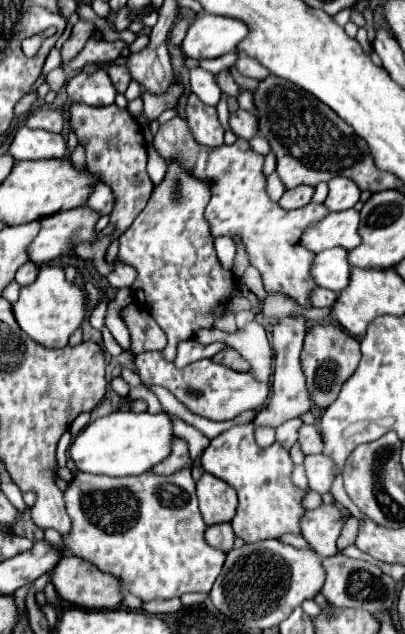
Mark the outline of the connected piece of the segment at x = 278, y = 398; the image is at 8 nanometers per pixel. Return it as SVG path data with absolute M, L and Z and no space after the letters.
M284 318L278 320L272 328L272 342L276 350L276 364L274 364L274 380L272 380L272 396L270 402L258 410L254 418L254 426L270 426L276 428L284 424L290 418L298 418L300 414L308 412L312 408L312 400L308 398L306 392L306 380L300 370L300 352L302 352L302 342L306 336L306 320L304 318Z

